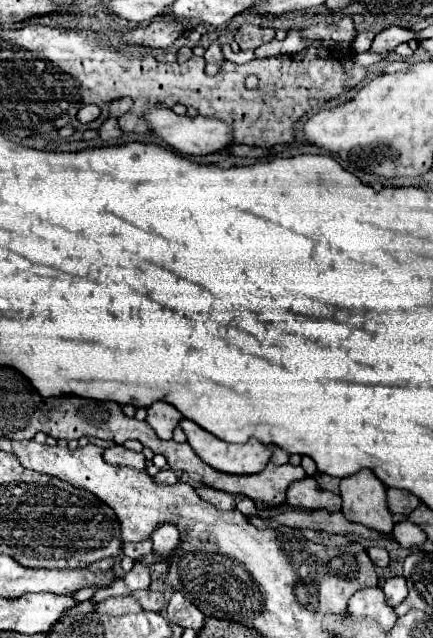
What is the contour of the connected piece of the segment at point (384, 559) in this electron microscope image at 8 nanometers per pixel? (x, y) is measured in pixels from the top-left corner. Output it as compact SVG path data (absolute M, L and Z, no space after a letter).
M370 547L368 555L374 561L374 565L378 565L378 567L388 567L388 563L390 563L388 551L384 547Z

